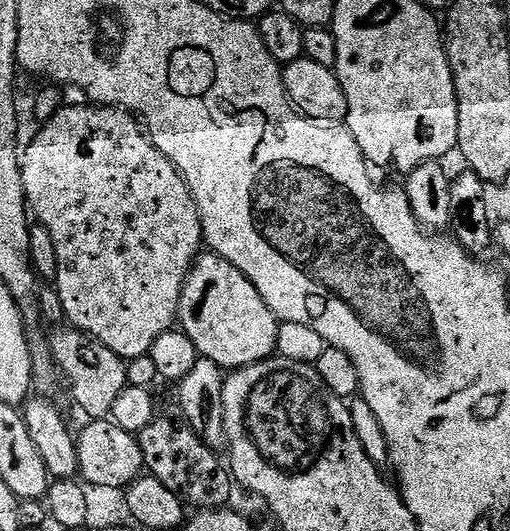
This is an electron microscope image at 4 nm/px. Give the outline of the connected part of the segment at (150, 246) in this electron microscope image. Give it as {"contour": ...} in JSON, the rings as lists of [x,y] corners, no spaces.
{"contour":[[[97,103],[85,104],[67,104],[51,121],[41,126],[32,145],[21,154],[26,204],[33,220],[37,224],[48,227],[48,235],[52,235],[52,244],[56,246],[56,259],[58,260],[56,288],[66,312],[66,321],[73,328],[104,343],[104,347],[108,347],[108,351],[112,351],[117,357],[131,362],[137,357],[147,356],[152,343],[156,343],[160,335],[171,332],[175,328],[176,318],[179,316],[182,304],[182,288],[186,282],[186,276],[189,275],[190,268],[204,249],[202,220],[198,214],[194,196],[188,191],[184,179],[178,174],[174,164],[150,142],[139,118],[133,113],[127,113],[121,107]]]}

